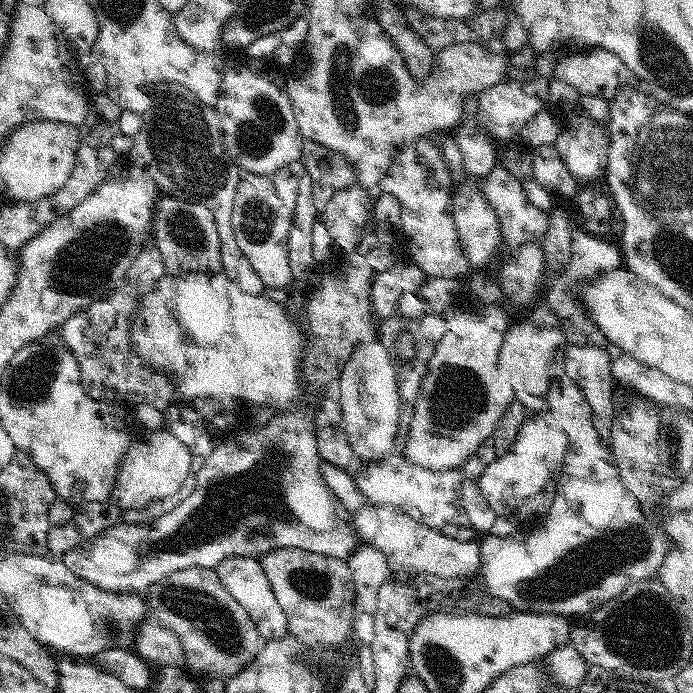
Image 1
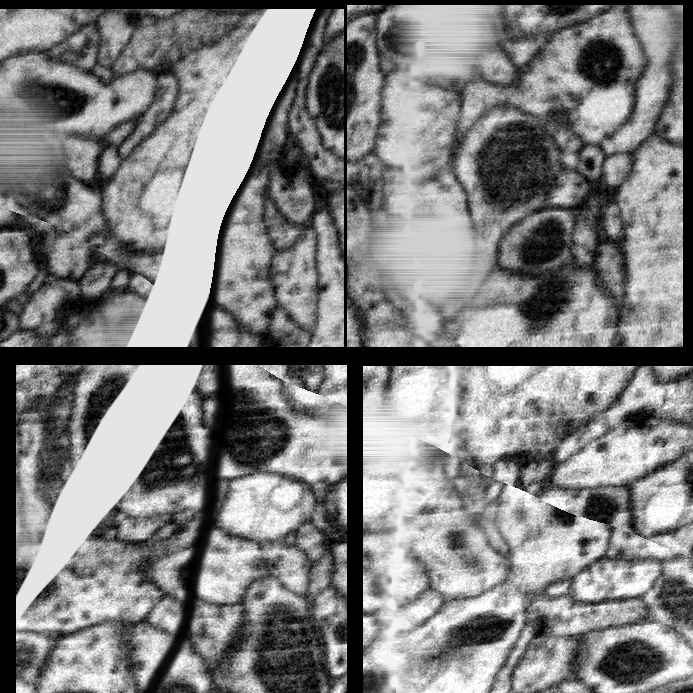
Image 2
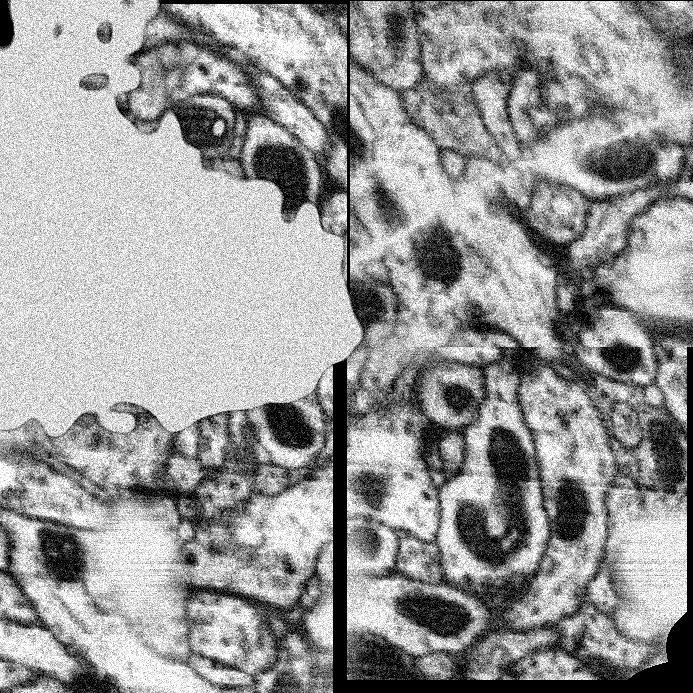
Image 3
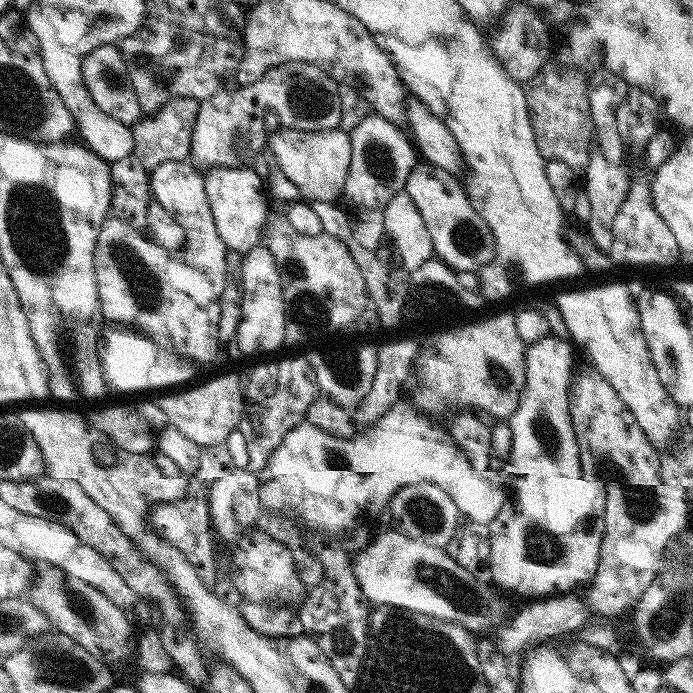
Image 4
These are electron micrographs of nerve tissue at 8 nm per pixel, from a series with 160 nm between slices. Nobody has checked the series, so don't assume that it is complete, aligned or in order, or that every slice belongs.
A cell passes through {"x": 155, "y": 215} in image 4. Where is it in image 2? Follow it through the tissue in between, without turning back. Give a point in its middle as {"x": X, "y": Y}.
{"x": 541, "y": 242}

